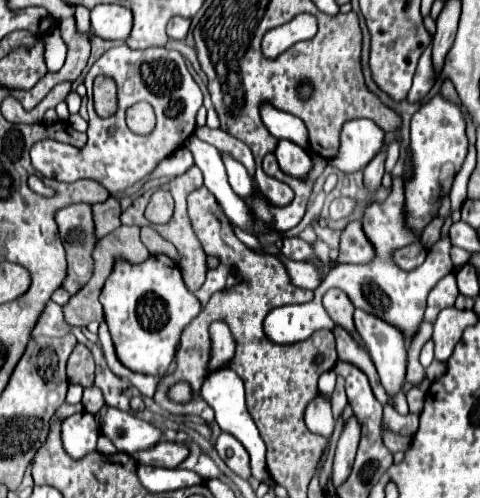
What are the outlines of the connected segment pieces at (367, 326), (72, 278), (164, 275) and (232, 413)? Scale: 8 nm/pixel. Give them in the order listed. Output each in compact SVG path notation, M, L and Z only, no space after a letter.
M354 310L354 324L374 360L382 386L388 396L396 396L406 380L406 344L402 332L364 310Z
M72 204L56 212L56 222L60 228L60 238L66 248L68 258L68 278L64 288L70 294L80 292L88 284L94 272L92 252L98 244L94 234L94 218L90 204Z
M162 254L150 256L142 264L116 262L102 288L100 302L120 362L132 372L152 376L166 374L174 360L184 326L188 326L188 322L192 322L202 310L200 300L186 288L176 262Z
M220 368L216 372L212 372L206 382L200 388L200 396L202 400L216 412L216 422L220 426L222 432L232 434L234 438L238 438L242 442L242 446L248 450L250 454L250 466L252 466L252 476L258 480L268 480L268 466L266 466L266 446L260 438L260 432L246 408L246 398L244 398L244 384L238 378L236 372L232 372L230 368Z

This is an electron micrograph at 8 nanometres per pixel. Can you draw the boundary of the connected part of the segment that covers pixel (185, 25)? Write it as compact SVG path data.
M174 16L174 18L168 22L168 36L174 38L174 40L184 40L184 38L188 36L190 24L192 24L192 20L182 18L182 16Z

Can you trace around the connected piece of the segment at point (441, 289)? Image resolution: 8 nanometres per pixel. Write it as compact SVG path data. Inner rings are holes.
M450 272L448 276L444 276L428 294L428 306L426 306L426 314L424 314L424 322L436 322L436 316L440 310L444 310L446 306L454 306L458 296L458 286L456 286L456 276Z

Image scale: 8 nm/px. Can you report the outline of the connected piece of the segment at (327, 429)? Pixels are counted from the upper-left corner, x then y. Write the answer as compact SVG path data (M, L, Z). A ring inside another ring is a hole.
M324 398L312 400L312 404L306 408L304 420L306 420L306 426L310 428L310 432L316 432L330 440L330 436L334 432L334 418L330 412L330 404Z

